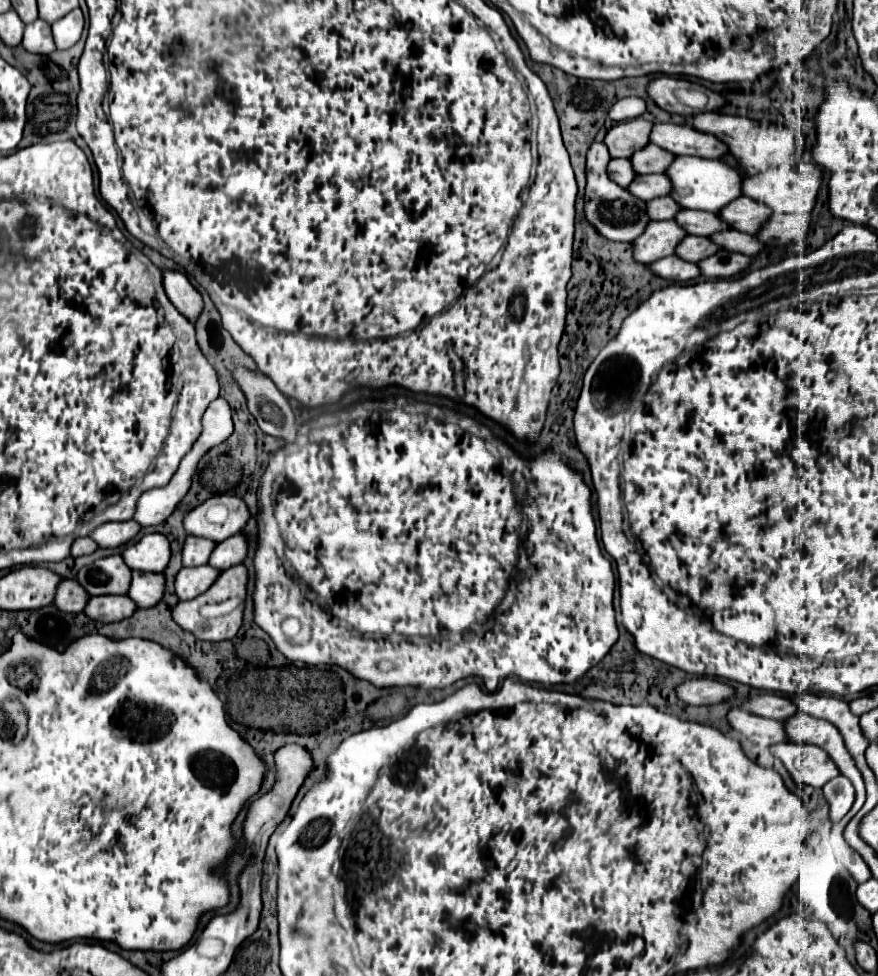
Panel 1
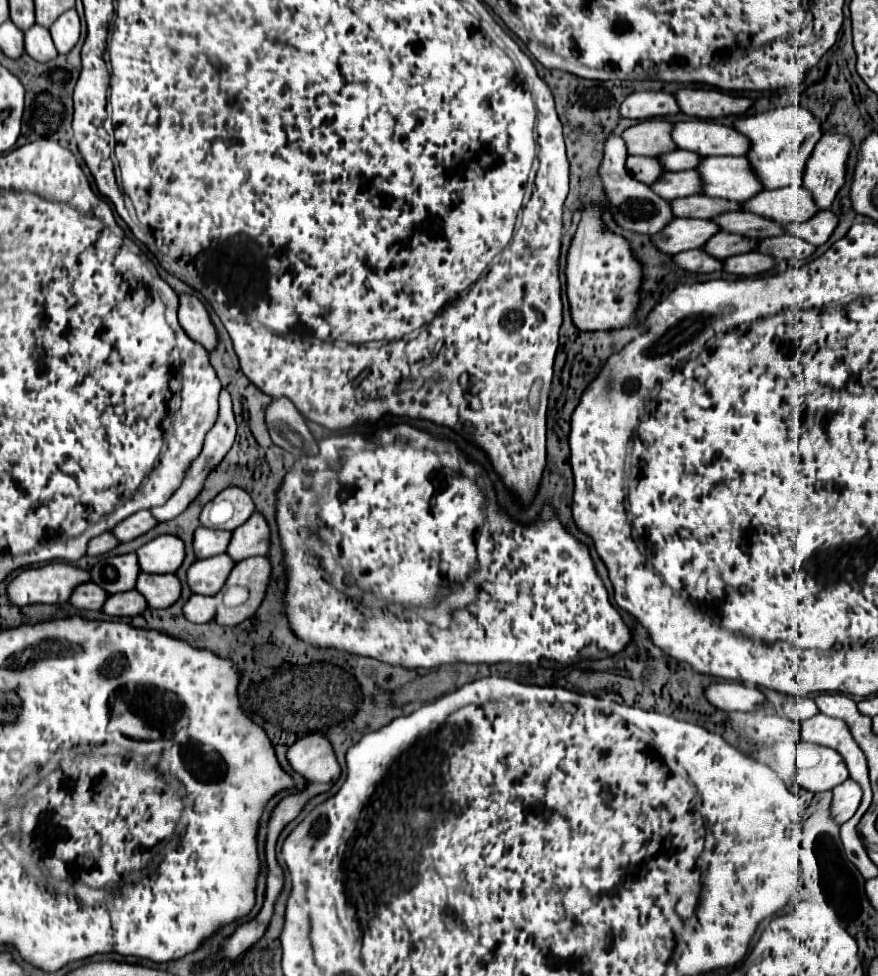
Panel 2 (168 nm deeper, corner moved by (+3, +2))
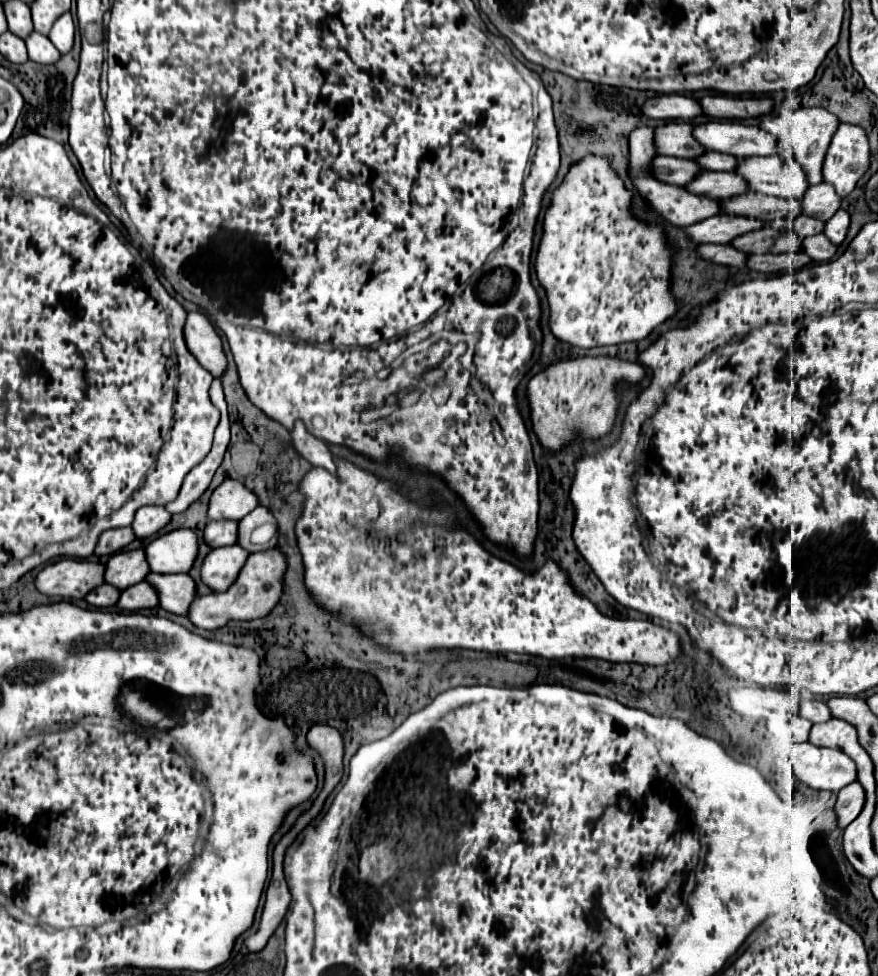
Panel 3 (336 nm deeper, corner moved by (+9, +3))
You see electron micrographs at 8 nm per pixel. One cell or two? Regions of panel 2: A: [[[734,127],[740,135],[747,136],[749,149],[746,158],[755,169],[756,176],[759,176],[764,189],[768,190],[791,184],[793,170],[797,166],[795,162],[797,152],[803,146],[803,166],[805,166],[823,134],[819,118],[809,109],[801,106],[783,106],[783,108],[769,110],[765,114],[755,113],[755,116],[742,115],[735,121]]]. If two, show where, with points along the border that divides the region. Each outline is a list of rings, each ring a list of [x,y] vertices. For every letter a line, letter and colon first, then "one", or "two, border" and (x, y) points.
A: one

